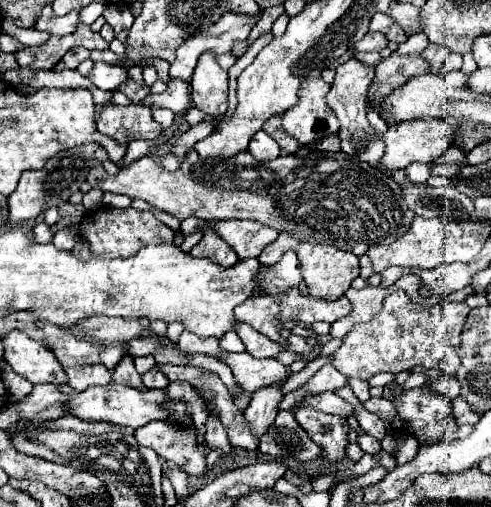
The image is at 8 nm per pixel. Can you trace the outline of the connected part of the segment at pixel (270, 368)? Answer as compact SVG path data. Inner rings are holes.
M225 353L221 361L231 367L235 381L245 391L257 391L273 383L287 381L293 375L293 371L275 357L255 359L249 353Z

